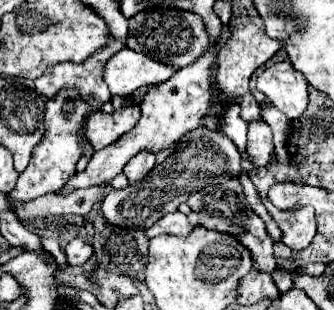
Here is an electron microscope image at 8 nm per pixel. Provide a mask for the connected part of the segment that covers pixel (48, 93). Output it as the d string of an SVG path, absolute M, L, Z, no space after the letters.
M111 36L109 42L103 48L99 48L99 52L89 56L81 64L63 62L47 68L47 72L43 72L43 76L35 80L37 92L41 92L45 98L51 98L55 96L55 92L59 92L59 88L63 88L63 84L71 84L79 88L83 100L87 100L91 108L99 110L105 102L111 100L111 92L103 82L103 66L121 48L123 42Z

